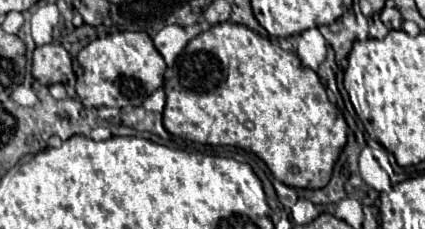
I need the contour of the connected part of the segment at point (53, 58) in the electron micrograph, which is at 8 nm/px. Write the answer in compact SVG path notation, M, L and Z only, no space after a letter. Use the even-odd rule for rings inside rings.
M60 43L36 47L32 55L32 75L40 85L66 83L74 77L72 59Z

